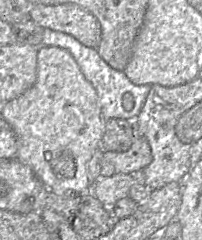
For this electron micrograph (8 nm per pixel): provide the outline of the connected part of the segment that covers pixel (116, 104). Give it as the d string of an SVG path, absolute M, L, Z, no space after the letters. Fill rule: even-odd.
M43 29L41 46L56 46L68 50L86 79L93 85L101 106L101 113L104 120L120 118L135 120L139 115L143 104L152 85L135 85L126 76L124 71L118 71L110 67L99 55L97 49L81 44L77 39L63 32L51 29Z

